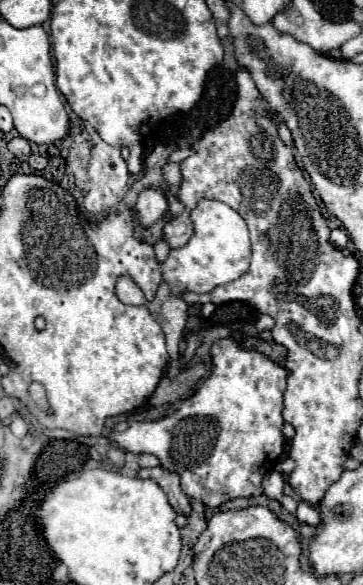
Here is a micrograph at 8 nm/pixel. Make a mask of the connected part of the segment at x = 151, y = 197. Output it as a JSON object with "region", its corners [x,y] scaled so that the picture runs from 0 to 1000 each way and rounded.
{"region":[[[402,320],[375,347],[375,368],[397,388],[413,388],[424,378],[435,378],[457,357],[463,344],[452,320]]]}

